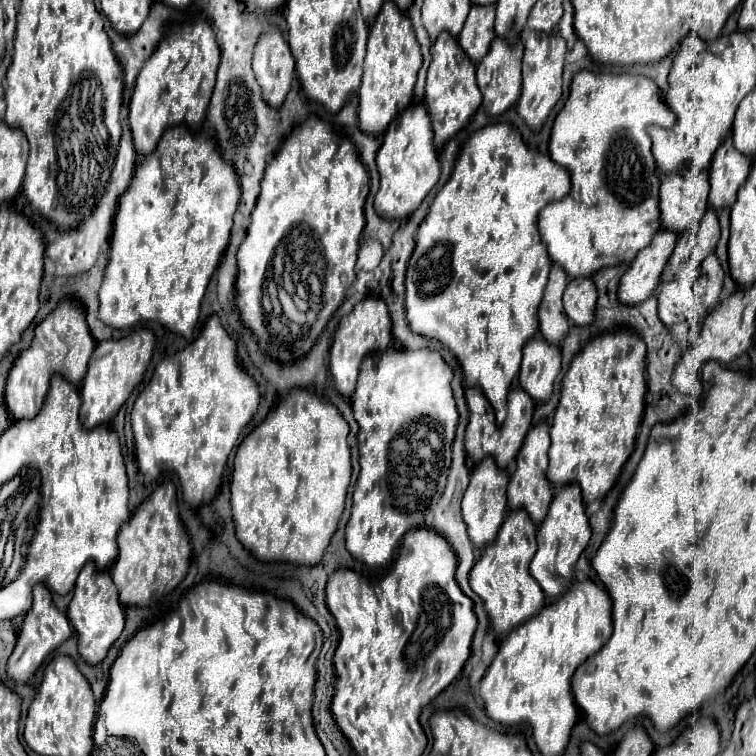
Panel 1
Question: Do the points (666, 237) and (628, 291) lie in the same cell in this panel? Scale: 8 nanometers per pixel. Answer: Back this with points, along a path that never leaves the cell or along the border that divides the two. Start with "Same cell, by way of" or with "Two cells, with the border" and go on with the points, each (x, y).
Same cell, by way of (655, 267), (644, 286)

